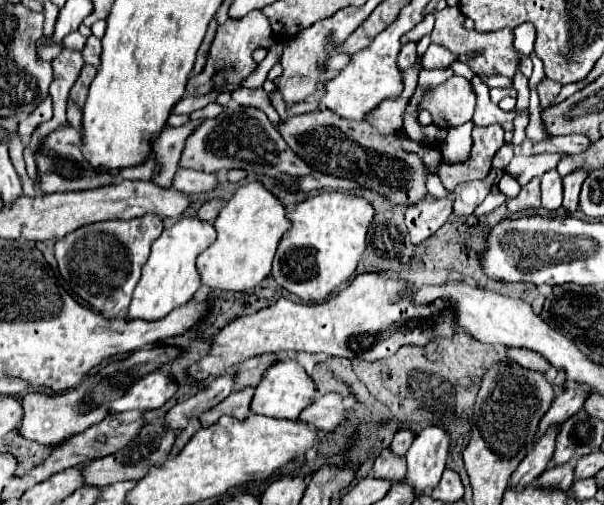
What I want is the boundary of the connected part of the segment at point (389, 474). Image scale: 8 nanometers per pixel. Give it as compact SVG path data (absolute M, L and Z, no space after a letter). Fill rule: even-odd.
M383 450L373 464L373 476L389 482L401 482L405 478L405 458L397 458L391 450Z

